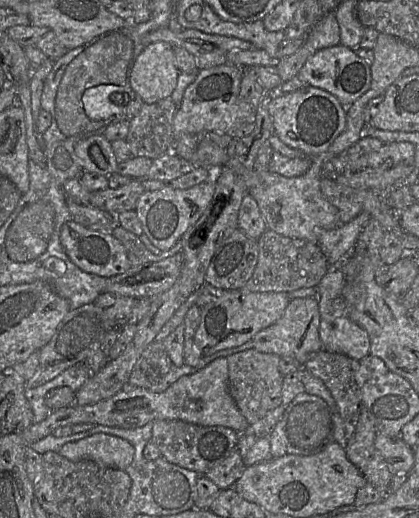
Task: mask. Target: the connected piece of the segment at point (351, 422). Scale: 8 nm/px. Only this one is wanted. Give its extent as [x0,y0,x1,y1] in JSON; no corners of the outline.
[302,349,360,442]

